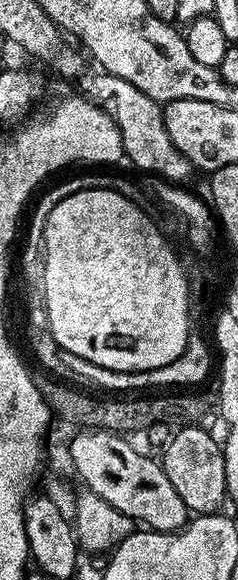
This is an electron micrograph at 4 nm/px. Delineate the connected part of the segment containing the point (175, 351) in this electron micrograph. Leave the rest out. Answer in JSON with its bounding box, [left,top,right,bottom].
[43,189,188,373]

